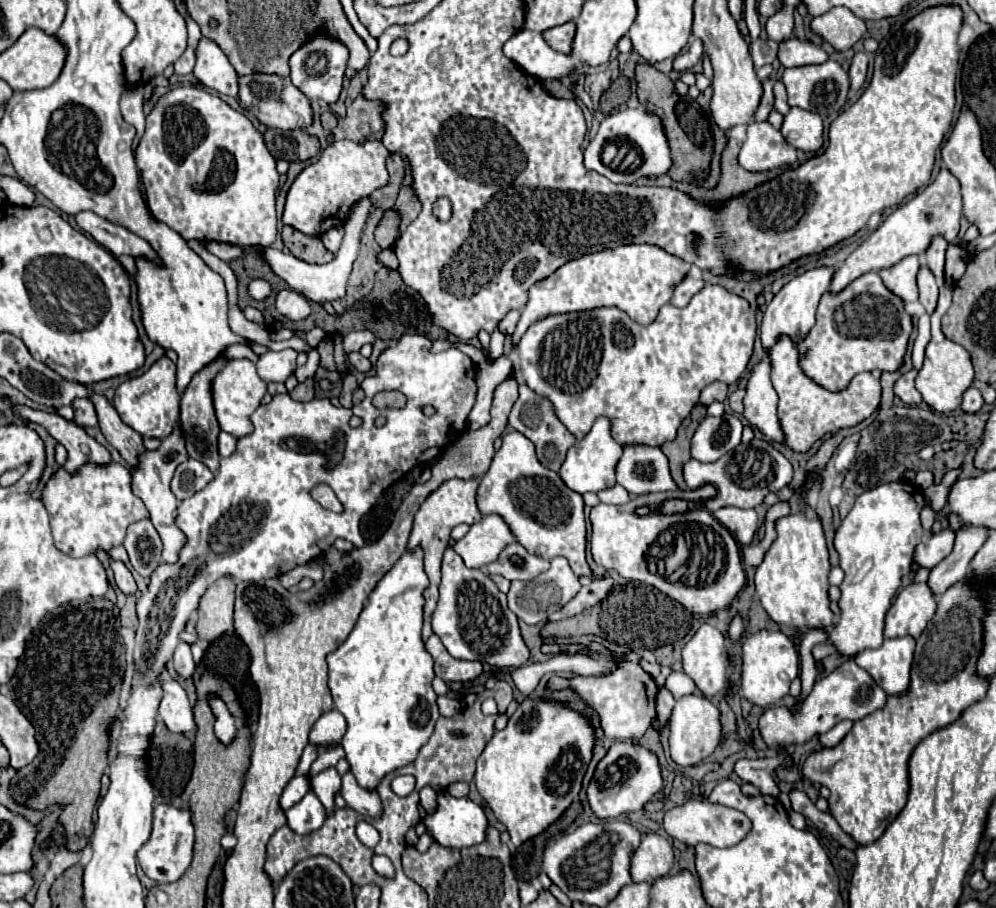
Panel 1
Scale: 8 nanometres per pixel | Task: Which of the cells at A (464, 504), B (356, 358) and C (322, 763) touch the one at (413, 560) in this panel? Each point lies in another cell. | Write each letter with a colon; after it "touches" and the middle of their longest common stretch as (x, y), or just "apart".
A: touches (423, 590)
B: apart
C: touches (343, 750)

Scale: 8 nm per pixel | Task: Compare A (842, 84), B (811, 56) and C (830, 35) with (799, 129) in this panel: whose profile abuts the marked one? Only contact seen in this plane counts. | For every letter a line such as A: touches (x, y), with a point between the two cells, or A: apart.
A: touches (808, 111)
B: apart
C: apart

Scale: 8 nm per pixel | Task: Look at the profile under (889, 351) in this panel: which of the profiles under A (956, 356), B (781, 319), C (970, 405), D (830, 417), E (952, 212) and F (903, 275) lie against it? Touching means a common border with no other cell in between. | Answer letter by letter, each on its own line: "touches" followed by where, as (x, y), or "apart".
A: apart
B: touches (814, 319)
C: apart
D: touches (823, 385)
E: touches (852, 281)
F: touches (889, 289)

